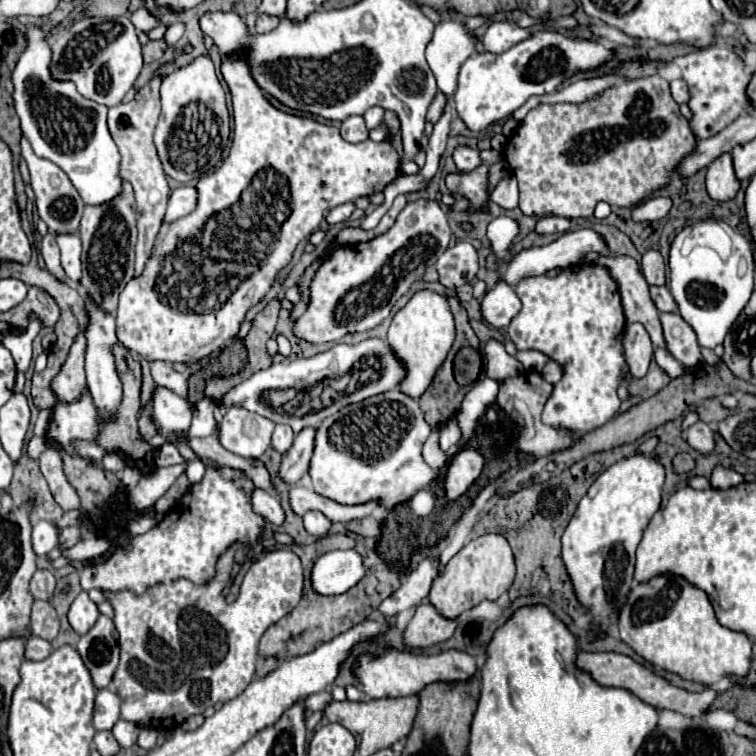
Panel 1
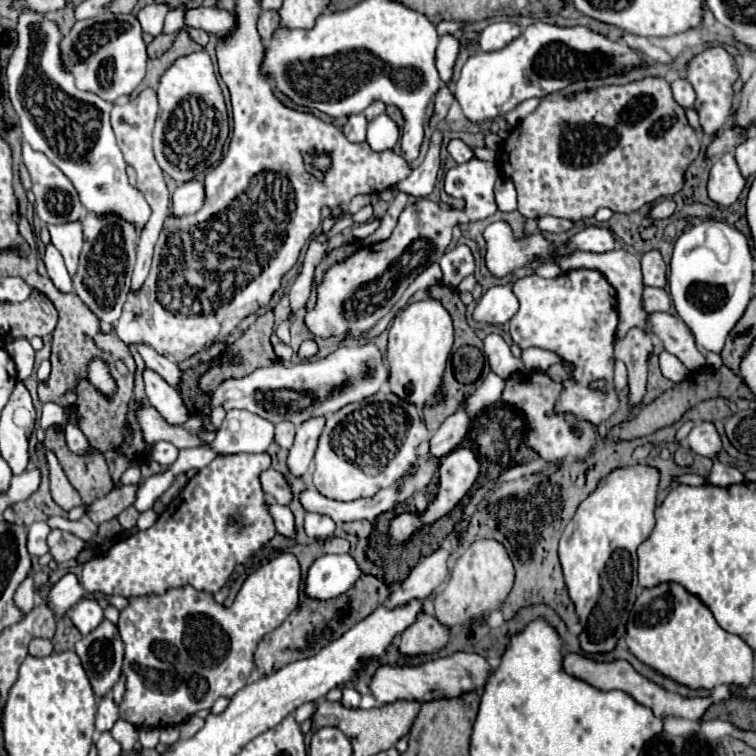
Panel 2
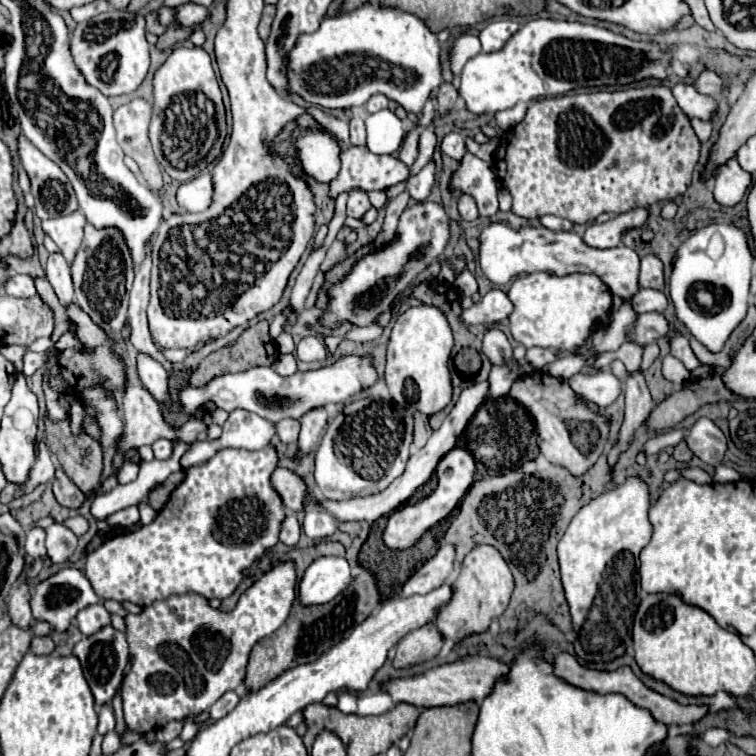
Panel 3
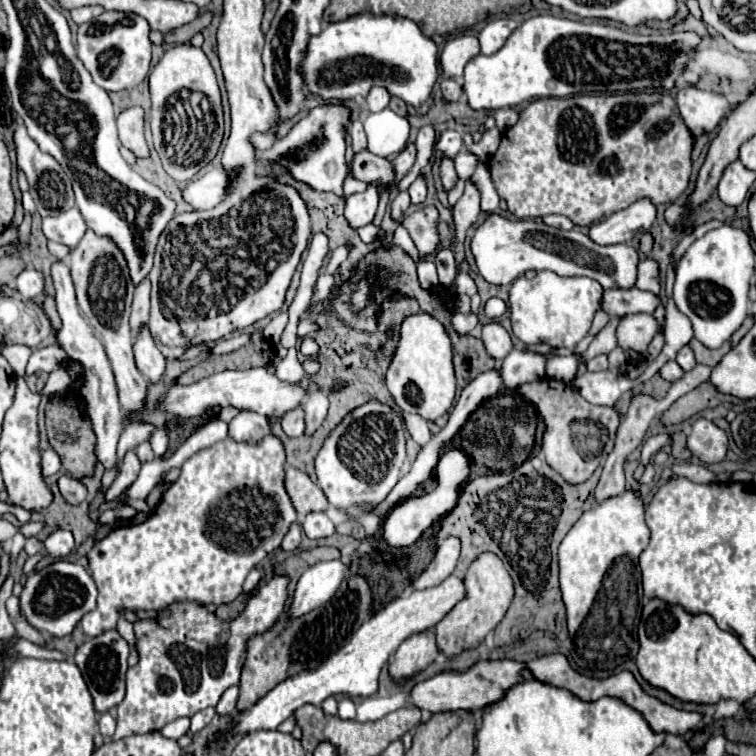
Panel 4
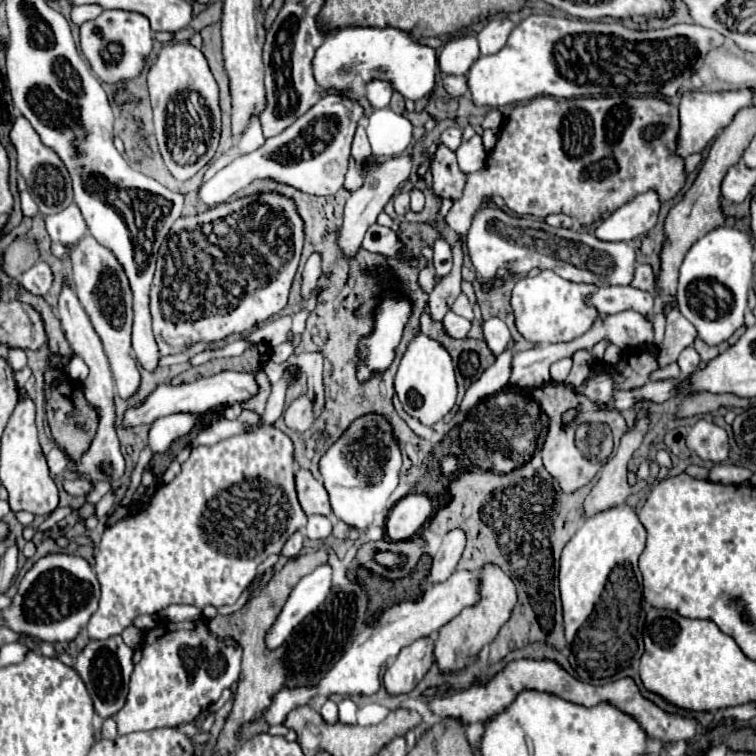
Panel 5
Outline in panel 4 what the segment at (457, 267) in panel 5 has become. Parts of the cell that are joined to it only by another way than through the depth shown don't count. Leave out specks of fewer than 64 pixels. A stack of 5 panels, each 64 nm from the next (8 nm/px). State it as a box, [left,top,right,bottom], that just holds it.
[452,92,694,262]

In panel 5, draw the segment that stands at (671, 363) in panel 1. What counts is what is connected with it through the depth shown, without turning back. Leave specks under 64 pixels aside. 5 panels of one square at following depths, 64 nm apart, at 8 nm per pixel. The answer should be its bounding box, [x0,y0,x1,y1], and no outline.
[652,362,680,380]

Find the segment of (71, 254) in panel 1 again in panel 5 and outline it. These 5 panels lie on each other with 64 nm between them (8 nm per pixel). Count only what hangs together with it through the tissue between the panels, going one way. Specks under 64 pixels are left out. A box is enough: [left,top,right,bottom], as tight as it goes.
[46,204,86,244]

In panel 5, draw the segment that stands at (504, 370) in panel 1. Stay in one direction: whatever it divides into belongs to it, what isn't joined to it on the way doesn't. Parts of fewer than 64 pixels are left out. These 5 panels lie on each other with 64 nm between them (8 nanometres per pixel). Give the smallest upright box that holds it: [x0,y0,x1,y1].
[484,318,510,354]

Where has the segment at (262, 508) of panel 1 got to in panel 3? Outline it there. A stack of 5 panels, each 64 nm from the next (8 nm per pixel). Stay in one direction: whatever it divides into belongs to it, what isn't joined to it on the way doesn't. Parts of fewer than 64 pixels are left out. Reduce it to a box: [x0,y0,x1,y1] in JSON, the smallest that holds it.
[280,510,300,546]

